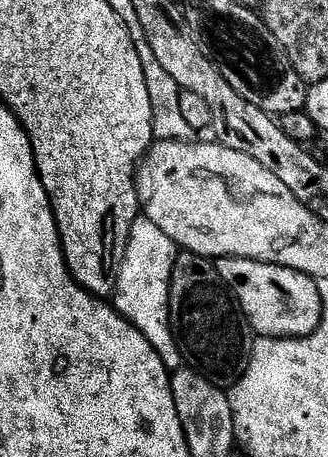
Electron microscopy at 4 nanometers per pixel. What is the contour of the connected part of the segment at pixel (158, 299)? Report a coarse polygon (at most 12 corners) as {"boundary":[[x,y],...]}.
{"boundary":[[140,215],[115,280],[113,308],[172,371],[177,246]]}

